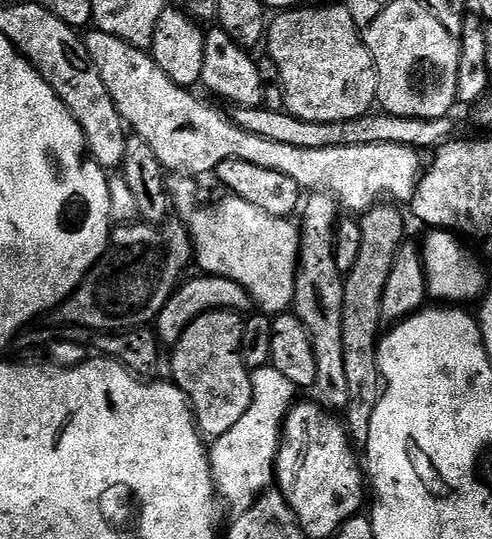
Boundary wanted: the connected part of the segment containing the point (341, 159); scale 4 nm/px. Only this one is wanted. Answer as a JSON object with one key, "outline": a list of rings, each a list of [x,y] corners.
{"outline":[[[97,28],[88,32],[82,37],[84,46],[90,59],[98,67],[98,75],[106,91],[110,91],[110,99],[114,99],[114,107],[118,109],[118,115],[122,115],[125,126],[135,136],[146,139],[146,144],[154,150],[154,155],[158,155],[165,170],[171,174],[184,174],[193,179],[200,179],[203,173],[211,174],[223,161],[245,161],[254,163],[254,167],[278,171],[294,179],[294,183],[298,183],[301,190],[326,193],[329,197],[335,197],[343,208],[345,205],[352,212],[349,213],[352,215],[363,215],[385,199],[392,203],[411,202],[414,182],[418,177],[417,150],[405,145],[343,145],[325,149],[299,149],[290,147],[290,143],[274,143],[274,139],[262,139],[262,135],[250,135],[242,131],[242,127],[235,125],[229,116],[222,117],[216,110],[199,101],[192,94],[195,92],[189,91],[183,85],[175,85],[170,75],[166,75],[166,71],[158,67],[151,52],[136,49],[132,45],[127,45],[122,39]]]}

